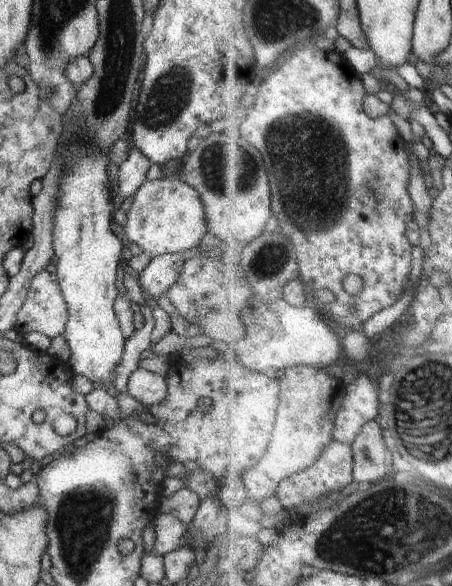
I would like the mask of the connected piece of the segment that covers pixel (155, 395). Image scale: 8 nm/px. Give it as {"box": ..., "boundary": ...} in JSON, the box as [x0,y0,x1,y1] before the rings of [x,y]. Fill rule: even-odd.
{"box":[127,367,169,407],"boundary":[[[138,367],[129,377],[127,392],[146,407],[157,405],[166,396],[169,386],[165,377]]]}

